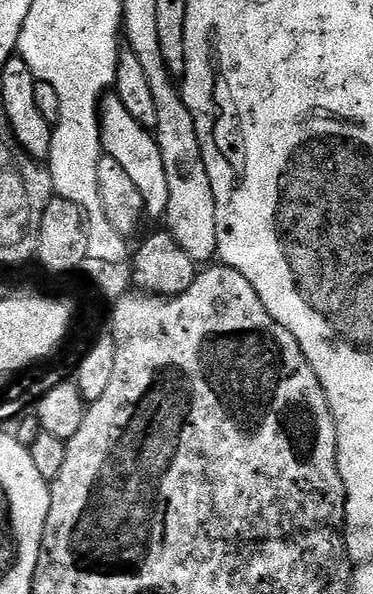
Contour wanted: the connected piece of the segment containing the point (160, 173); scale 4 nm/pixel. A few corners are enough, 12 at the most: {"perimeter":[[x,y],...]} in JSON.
{"perimeter":[[122,99],[100,102],[100,148],[130,175],[149,218],[170,203],[155,136]]}

